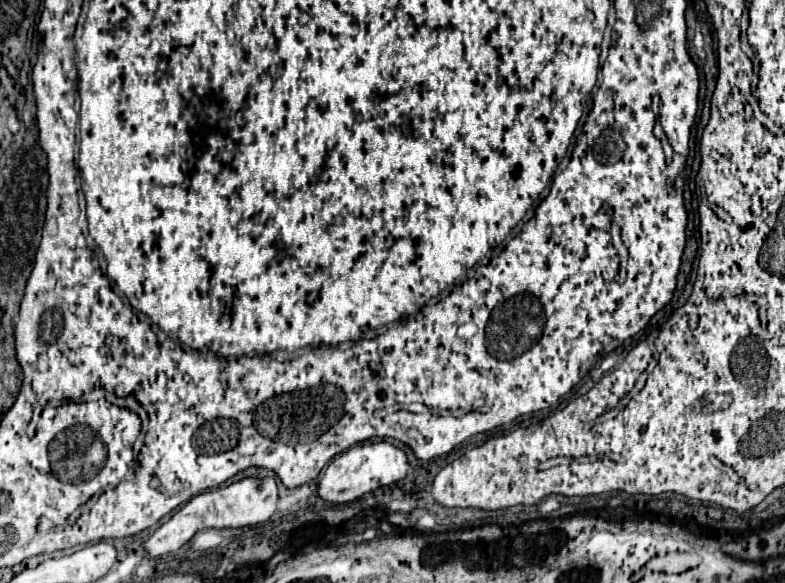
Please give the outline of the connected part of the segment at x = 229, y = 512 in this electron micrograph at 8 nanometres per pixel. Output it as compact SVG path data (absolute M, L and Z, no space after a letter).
M242 478L226 488L202 492L188 500L168 522L164 522L150 538L144 548L150 556L162 556L182 548L196 532L206 528L242 528L258 522L269 521L277 510L278 486L274 478Z

